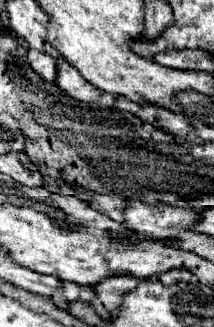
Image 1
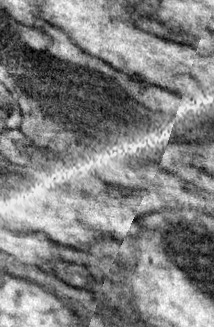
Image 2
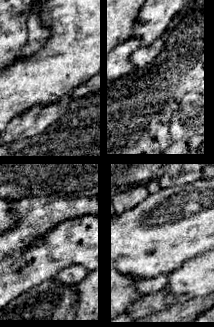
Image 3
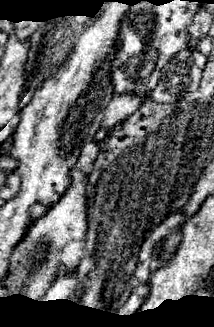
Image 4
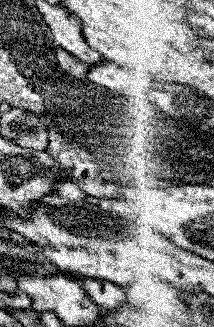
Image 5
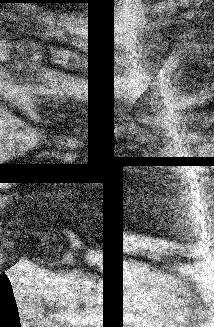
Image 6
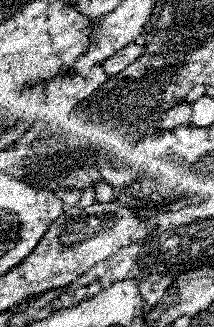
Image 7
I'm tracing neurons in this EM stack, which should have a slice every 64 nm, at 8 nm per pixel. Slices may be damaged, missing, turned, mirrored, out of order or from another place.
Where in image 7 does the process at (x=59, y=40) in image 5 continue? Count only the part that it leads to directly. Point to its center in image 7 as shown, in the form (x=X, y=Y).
(x=111, y=33)

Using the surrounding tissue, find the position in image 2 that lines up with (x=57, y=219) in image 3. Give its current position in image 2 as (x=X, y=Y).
(x=167, y=168)

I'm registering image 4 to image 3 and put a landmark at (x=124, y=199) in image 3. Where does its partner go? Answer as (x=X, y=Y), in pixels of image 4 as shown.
(x=92, y=156)

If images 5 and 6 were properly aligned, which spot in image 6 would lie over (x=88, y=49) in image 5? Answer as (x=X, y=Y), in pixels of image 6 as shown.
(x=191, y=273)

